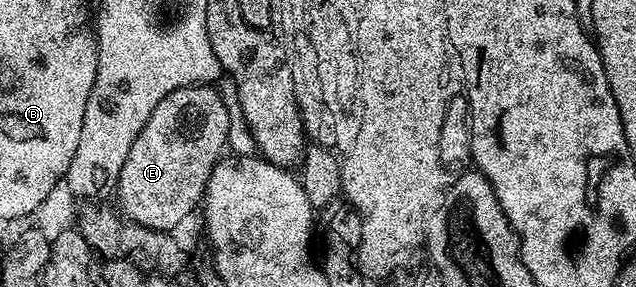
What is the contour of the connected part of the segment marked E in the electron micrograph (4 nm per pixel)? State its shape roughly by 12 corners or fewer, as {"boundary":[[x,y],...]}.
{"boundary":[[215,85],[170,92],[114,191],[175,231],[201,205],[230,115]]}

